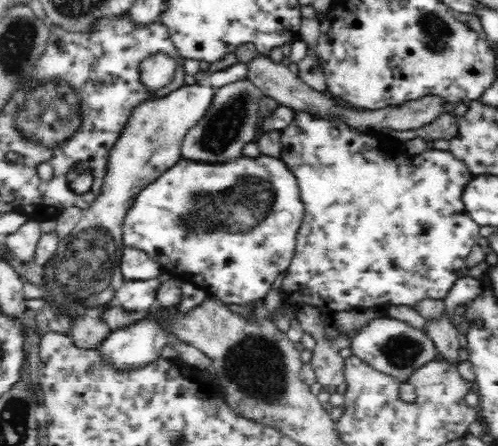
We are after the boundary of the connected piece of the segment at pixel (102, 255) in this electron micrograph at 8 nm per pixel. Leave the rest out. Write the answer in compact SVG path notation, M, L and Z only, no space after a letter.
M204 82L194 83L193 85L184 85L178 90L166 95L164 98L152 98L152 100L142 102L130 116L130 122L126 126L122 136L118 138L118 143L110 152L109 172L106 174L105 184L102 186L102 192L97 200L92 202L90 208L83 210L78 224L73 228L64 240L59 241L56 254L49 261L47 267L45 290L48 296L45 301L51 304L53 308L61 308L63 317L70 320L72 312L76 310L78 305L90 306L94 304L94 300L90 300L90 296L110 288L110 298L112 298L112 290L116 290L120 286L120 282L124 282L120 270L120 260L122 260L122 252L125 246L122 244L122 223L126 216L126 211L131 205L133 198L147 184L150 184L163 170L172 166L180 154L180 145L190 128L193 128L206 112L213 105L214 94L216 89Z

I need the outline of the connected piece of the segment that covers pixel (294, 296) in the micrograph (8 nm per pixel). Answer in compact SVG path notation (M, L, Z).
M293 110L293 119L290 126L284 128L280 134L280 156L279 159L286 163L287 169L296 177L299 195L303 202L304 214L296 233L296 242L290 264L284 271L282 284L278 286L282 306L291 309L302 306L313 306L317 308L326 323L327 318L334 314L350 312L350 310L366 310L366 308L378 308L378 306L408 306L414 307L426 298L444 301L448 292L454 288L456 280L460 278L460 268L466 266L466 258L474 244L482 244L482 238L478 230L480 225L474 221L472 215L466 210L463 201L463 192L475 175L470 172L467 164L461 158L456 157L452 151L424 150L416 156L401 155L394 151L394 141L382 141L375 139L372 133L366 134L357 130L346 122L342 114L320 115L313 111Z

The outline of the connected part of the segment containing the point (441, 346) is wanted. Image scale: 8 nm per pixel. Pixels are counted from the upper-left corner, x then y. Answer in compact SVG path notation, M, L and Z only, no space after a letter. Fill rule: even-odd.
M444 314L440 320L434 322L426 322L427 336L434 343L438 354L445 362L458 364L458 354L463 346L463 339L456 328L457 324L451 322Z

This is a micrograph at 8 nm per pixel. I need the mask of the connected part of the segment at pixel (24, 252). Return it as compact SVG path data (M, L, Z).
M26 220L14 232L3 236L4 243L14 253L16 259L24 263L32 262L36 243L41 237L40 223L36 220Z

